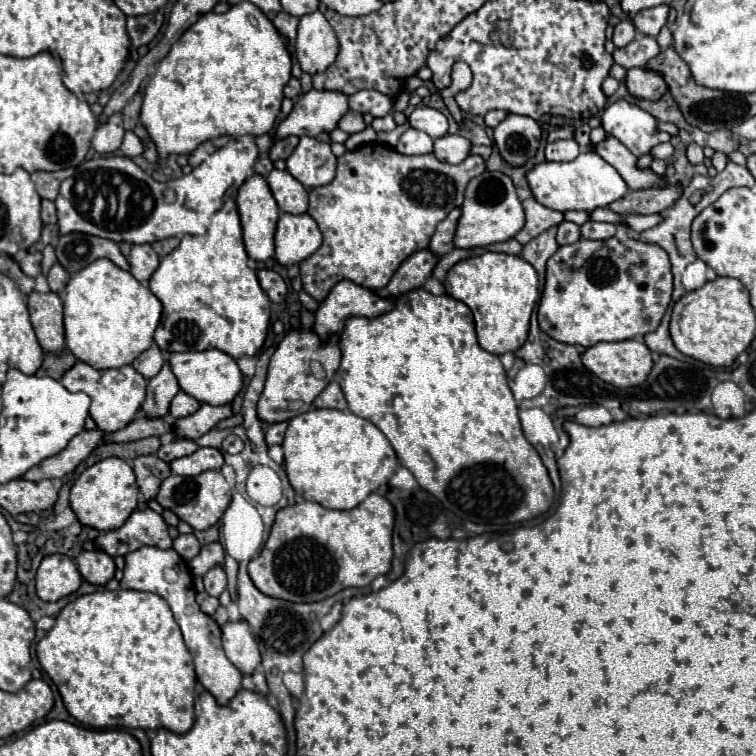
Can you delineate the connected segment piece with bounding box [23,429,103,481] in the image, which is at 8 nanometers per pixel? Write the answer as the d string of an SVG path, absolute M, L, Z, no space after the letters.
M99 429L81 431L79 435L75 435L69 441L69 445L63 451L59 451L53 457L47 457L39 465L31 467L23 475L23 479L41 481L41 479L61 479L61 477L69 475L99 445L101 437L103 437L103 433Z

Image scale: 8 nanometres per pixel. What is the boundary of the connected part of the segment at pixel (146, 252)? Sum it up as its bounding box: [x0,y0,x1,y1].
[129,245,159,283]

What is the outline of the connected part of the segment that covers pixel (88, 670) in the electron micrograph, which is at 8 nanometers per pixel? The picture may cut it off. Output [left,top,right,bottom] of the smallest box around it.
[35,591,195,733]

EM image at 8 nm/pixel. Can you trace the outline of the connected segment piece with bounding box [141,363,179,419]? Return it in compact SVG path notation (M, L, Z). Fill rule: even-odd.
M169 363L163 365L163 369L147 383L147 397L141 405L141 411L149 419L159 419L169 413L171 399L179 393L179 383L175 375L171 373Z

